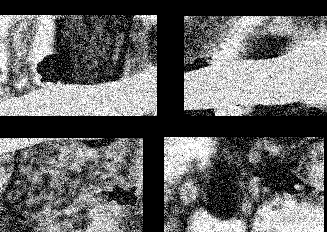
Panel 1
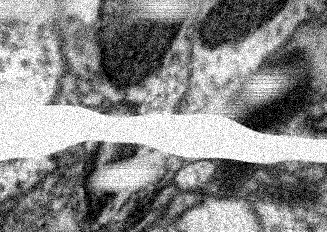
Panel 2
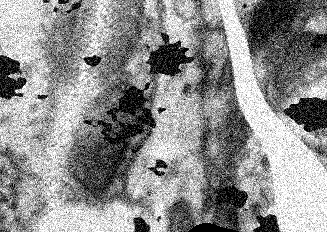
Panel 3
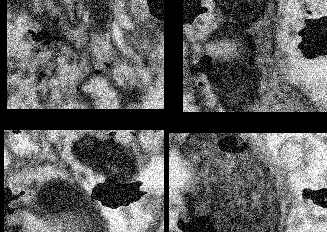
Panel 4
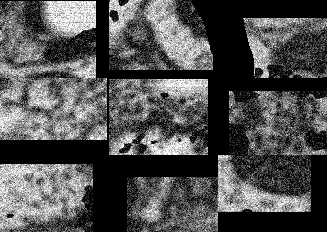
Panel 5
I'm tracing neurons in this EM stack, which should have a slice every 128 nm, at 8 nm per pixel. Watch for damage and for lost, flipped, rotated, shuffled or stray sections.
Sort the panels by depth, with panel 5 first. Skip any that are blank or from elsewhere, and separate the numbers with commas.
5, 1, 2, 4, 3

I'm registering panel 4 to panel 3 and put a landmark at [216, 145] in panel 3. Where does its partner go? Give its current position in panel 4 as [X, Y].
[116, 75]

